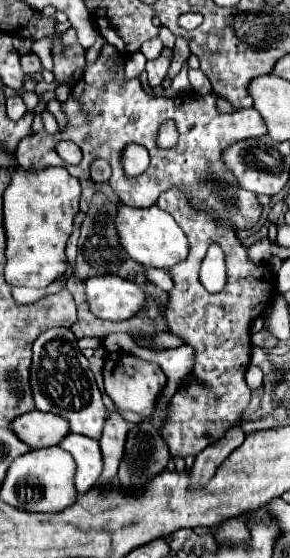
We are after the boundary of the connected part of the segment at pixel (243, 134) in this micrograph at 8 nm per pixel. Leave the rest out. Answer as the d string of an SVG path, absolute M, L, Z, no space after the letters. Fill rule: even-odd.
M104 44L96 62L84 66L84 76L72 86L70 98L62 102L62 112L66 114L66 128L60 128L52 136L46 130L40 130L20 140L16 150L16 162L20 168L24 168L26 172L36 172L48 166L64 166L74 178L86 180L90 178L91 163L96 158L104 158L112 164L110 186L126 206L148 208L168 186L182 186L182 190L188 192L194 204L214 214L214 218L218 218L220 222L230 222L232 226L236 226L236 230L250 228L258 222L262 206L258 204L256 194L236 186L234 176L226 172L222 162L222 150L232 142L266 134L266 124L254 108L236 110L232 114L218 112L218 96L214 92L206 96L190 92L188 96L176 98L150 96L144 92L140 78L128 80L124 76L122 54L112 44ZM110 60L114 60L114 66L108 64ZM166 118L176 120L180 132L178 144L170 150L156 146L158 126ZM60 140L72 140L80 146L84 158L78 166L66 164L56 154L54 148ZM128 142L146 146L152 156L150 168L138 178L126 178L120 164L120 152Z

